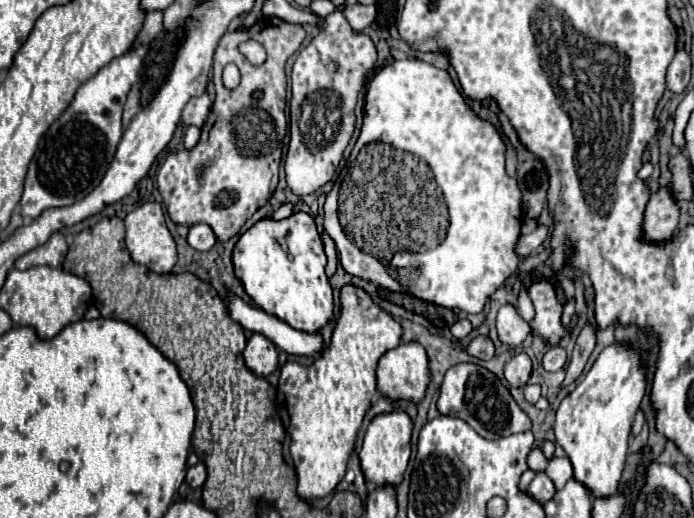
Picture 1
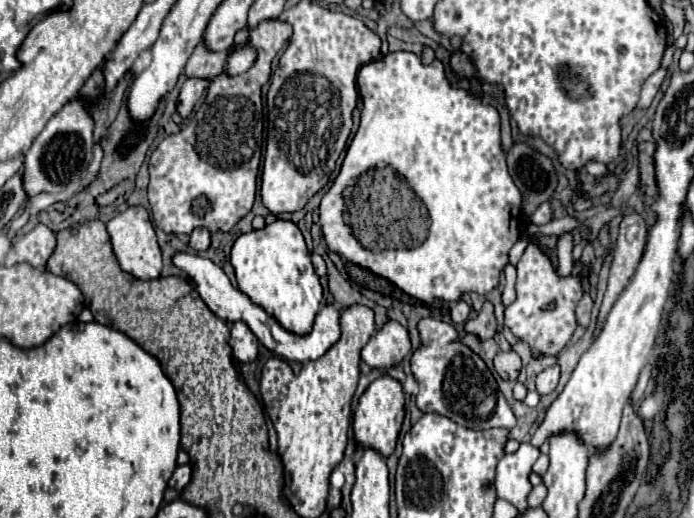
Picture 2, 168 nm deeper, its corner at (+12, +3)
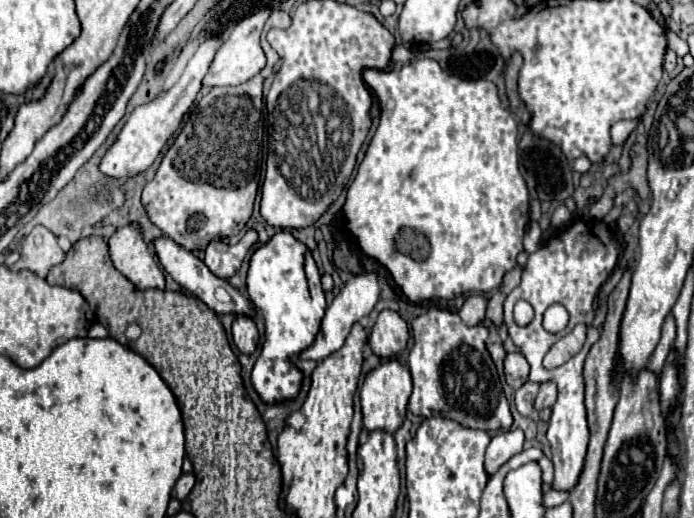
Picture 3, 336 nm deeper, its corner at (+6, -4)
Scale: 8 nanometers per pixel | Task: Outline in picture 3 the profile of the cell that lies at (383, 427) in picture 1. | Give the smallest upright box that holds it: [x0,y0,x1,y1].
[360,360,412,434]

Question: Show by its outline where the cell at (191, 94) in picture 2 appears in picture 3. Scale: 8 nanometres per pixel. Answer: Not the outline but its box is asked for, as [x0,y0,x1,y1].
[202,8,272,88]

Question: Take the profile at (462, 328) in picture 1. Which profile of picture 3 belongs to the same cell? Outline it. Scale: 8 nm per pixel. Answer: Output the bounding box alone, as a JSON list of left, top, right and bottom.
[458,296,486,326]

